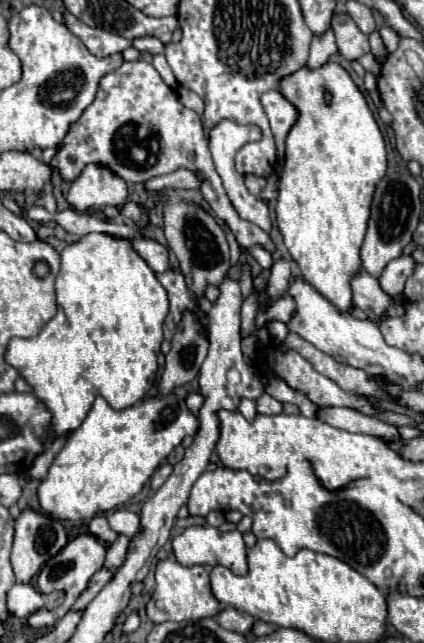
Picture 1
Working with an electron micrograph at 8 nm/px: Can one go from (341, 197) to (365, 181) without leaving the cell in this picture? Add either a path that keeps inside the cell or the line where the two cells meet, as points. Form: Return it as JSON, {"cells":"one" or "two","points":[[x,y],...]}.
{"cells":"one","points":[[354,189]]}

